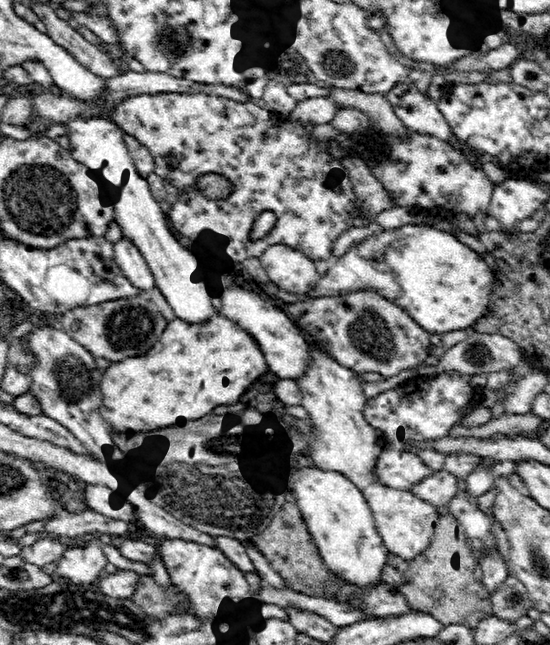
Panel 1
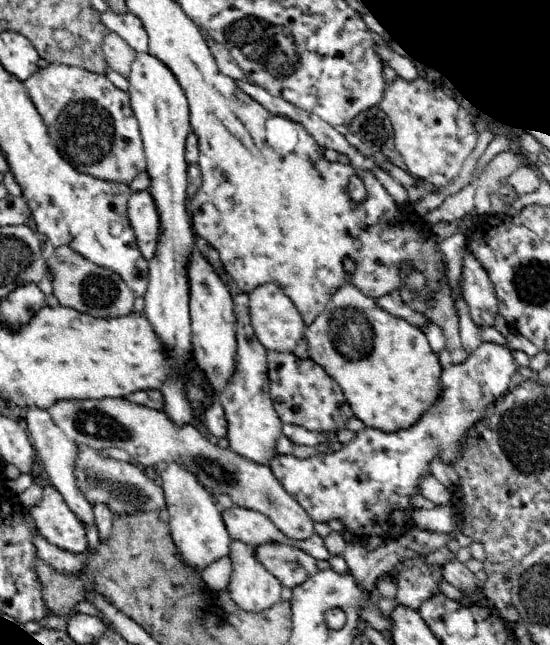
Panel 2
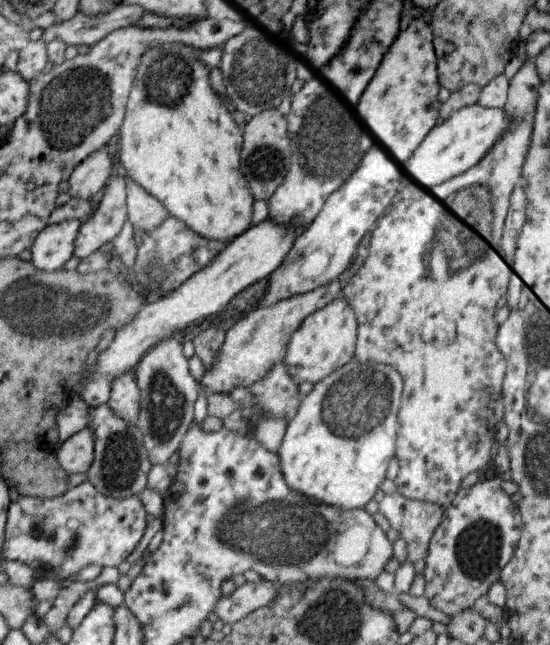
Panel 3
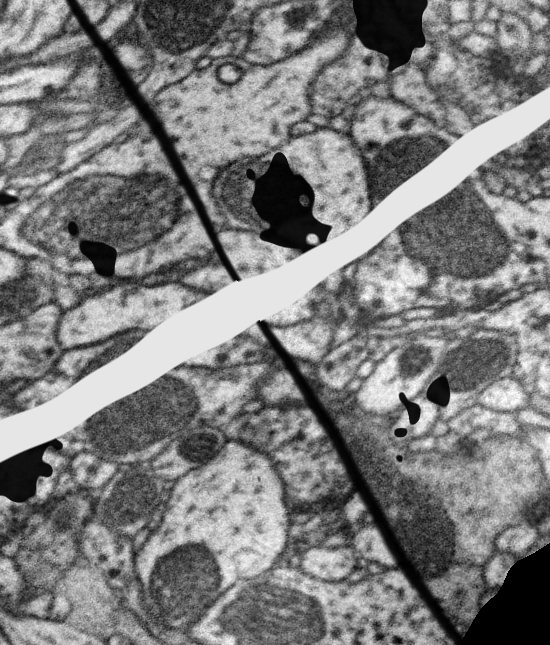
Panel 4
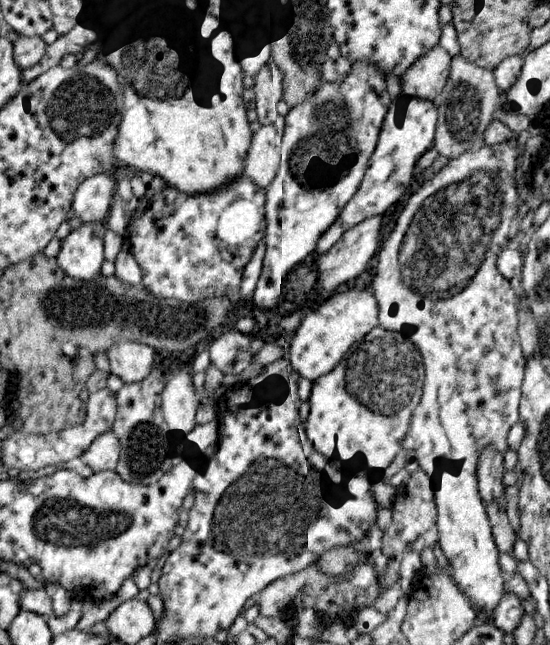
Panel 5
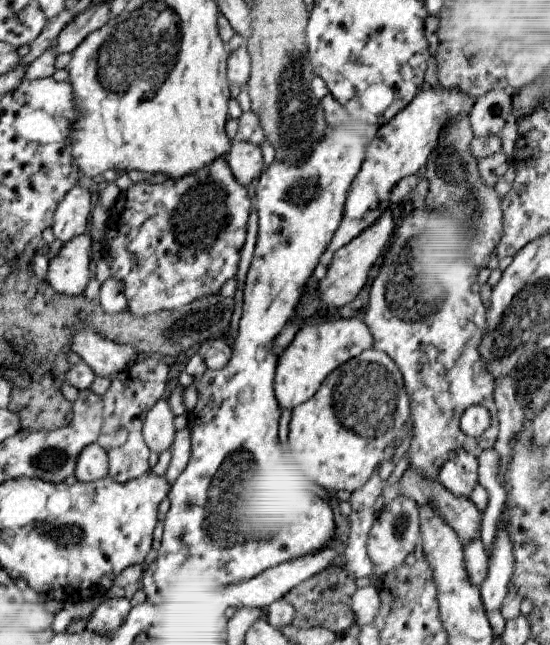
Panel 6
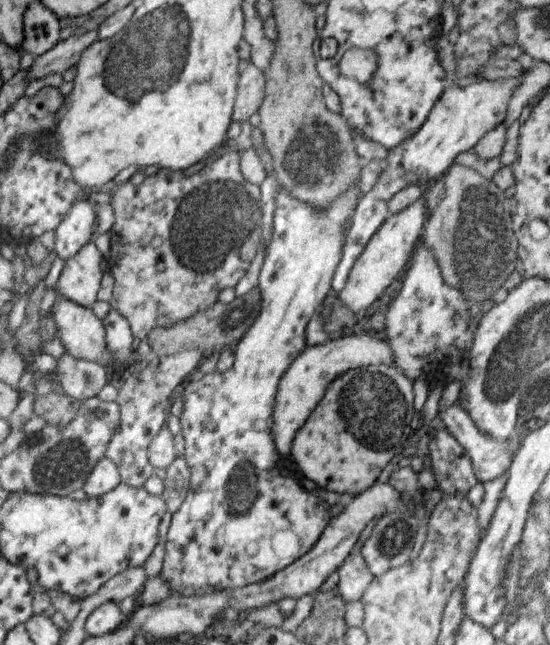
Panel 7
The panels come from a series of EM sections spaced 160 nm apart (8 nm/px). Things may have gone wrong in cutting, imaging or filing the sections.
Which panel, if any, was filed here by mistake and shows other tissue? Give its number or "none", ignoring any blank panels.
none

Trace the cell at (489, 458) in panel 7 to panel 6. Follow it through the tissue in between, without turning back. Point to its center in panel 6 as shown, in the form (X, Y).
(487, 462)

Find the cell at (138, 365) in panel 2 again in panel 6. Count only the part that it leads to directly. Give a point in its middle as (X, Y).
(150, 92)

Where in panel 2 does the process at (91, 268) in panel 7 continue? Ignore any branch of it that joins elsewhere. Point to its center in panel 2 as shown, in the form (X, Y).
(55, 520)

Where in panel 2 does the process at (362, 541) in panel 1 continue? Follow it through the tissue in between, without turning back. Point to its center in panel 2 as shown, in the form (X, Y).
(195, 523)

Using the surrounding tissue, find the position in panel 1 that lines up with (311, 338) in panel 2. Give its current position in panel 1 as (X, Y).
(337, 277)

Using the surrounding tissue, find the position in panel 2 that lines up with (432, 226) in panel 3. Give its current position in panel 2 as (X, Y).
(228, 177)

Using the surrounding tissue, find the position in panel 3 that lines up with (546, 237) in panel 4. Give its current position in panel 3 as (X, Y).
(186, 592)

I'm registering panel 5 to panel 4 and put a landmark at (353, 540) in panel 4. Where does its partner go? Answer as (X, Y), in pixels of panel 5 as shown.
(99, 220)

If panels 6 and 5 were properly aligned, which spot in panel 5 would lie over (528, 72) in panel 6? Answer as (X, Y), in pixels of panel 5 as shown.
(546, 45)

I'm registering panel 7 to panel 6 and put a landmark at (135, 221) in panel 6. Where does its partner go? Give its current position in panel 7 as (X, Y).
(142, 229)

